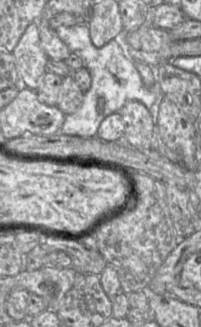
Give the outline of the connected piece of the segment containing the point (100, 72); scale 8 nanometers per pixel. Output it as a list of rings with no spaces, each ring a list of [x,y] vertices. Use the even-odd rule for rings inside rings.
[[[82,21],[74,26],[60,26],[55,29],[59,38],[67,45],[71,53],[79,56],[83,67],[87,68],[91,76],[91,85],[84,92],[81,106],[73,113],[65,116],[60,133],[79,137],[96,137],[103,119],[116,113],[128,101],[143,103],[151,113],[151,107],[157,101],[161,92],[159,84],[146,87],[141,75],[127,52],[116,39],[112,39],[101,47],[93,45],[87,23]]]

